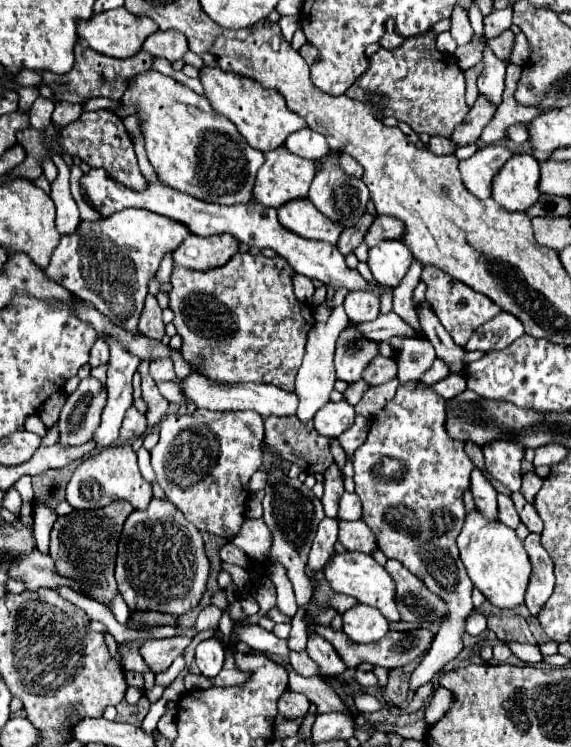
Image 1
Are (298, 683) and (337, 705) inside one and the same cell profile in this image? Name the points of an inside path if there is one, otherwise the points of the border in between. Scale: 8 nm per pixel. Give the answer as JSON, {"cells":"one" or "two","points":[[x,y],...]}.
{"cells":"one","points":[[318,688]]}

